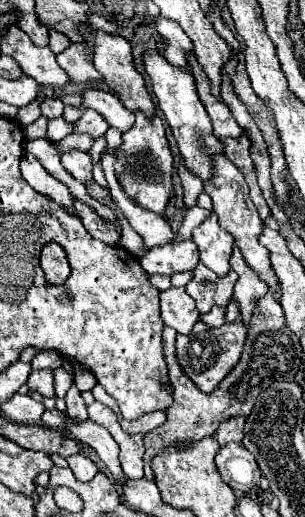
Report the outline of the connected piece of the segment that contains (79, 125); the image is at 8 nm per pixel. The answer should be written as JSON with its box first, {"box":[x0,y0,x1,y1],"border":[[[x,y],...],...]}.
{"box":[74,111,108,139],"border":[[[84,111],[82,117],[74,123],[74,133],[88,133],[92,139],[98,139],[106,133],[108,123],[96,111]]]}

